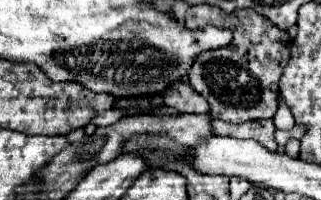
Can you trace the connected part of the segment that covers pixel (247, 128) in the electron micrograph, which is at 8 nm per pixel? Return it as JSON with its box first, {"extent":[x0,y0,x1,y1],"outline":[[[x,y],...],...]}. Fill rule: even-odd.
{"extent":[212,118,278,152],"outline":[[[214,118],[212,130],[214,130],[214,134],[232,136],[232,138],[252,138],[252,140],[260,142],[262,146],[266,146],[270,152],[274,152],[278,148],[278,144],[274,142],[272,120],[250,120],[250,122],[242,122],[242,124],[230,124],[230,122],[222,122],[222,120]]]}

